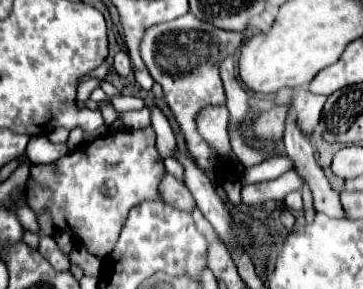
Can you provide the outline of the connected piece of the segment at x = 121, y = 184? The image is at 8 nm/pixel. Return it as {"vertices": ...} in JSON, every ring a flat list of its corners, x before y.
{"vertices":[[154,129,112,131,50,165,32,165,26,183,26,203,36,213,48,211,54,227,70,233,88,253,106,257,114,245,128,211,140,201,160,199,158,183,166,169,154,147]]}

